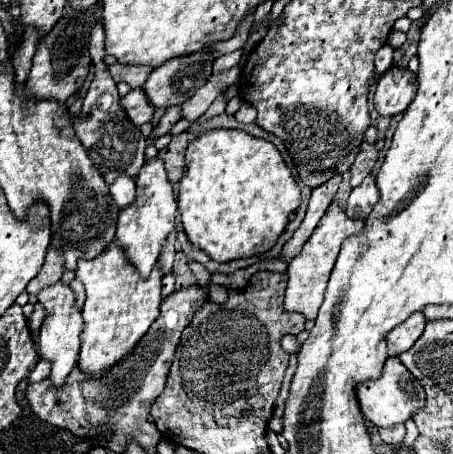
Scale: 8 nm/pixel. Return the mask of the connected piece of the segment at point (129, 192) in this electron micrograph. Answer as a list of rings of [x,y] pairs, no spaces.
[[[119,175],[111,185],[111,195],[119,207],[127,207],[135,199],[135,181],[129,175]]]

